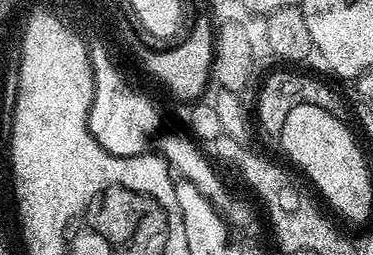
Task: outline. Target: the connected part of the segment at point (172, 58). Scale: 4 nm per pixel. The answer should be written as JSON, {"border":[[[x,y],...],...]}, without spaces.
{"border":[[[199,17],[189,36],[179,44],[165,50],[153,50],[149,48],[138,36],[140,34],[135,28],[127,28],[125,22],[119,26],[119,40],[123,47],[128,48],[134,61],[141,64],[145,71],[157,78],[167,89],[171,90],[178,99],[198,99],[205,86],[210,83],[212,48],[214,46],[214,27],[210,20]]]}

